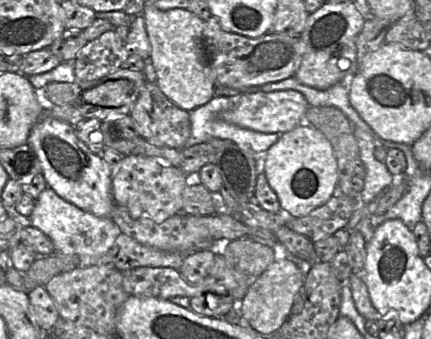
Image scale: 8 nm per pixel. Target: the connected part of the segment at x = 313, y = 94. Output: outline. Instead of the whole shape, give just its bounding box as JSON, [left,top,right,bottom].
[216,76,379,141]

